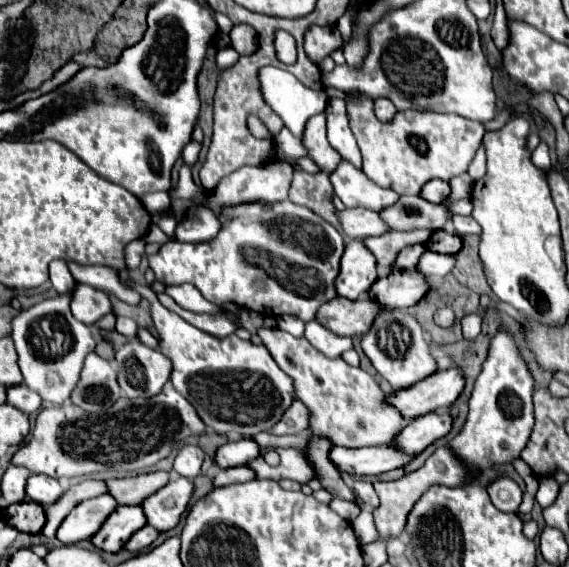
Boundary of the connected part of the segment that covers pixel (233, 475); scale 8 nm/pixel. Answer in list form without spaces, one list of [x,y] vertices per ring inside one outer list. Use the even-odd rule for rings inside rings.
[[[235,466],[235,468],[221,470],[221,472],[213,478],[213,486],[215,486],[215,488],[221,488],[221,486],[237,484],[237,482],[249,482],[249,480],[253,480],[253,478],[255,478],[253,470],[249,470],[247,466]]]

